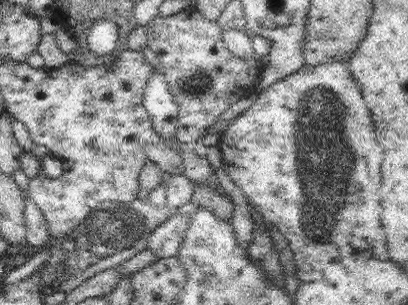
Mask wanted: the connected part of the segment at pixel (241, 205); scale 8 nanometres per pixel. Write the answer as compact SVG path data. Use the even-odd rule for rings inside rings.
M223 164L215 168L215 174L218 182L222 184L221 188L232 198L234 203L234 211L232 213L234 233L236 233L240 246L247 249L249 243L254 239L253 230L255 227L254 221L251 219L247 198L240 190L240 187L230 178L230 173L228 173L227 168Z

